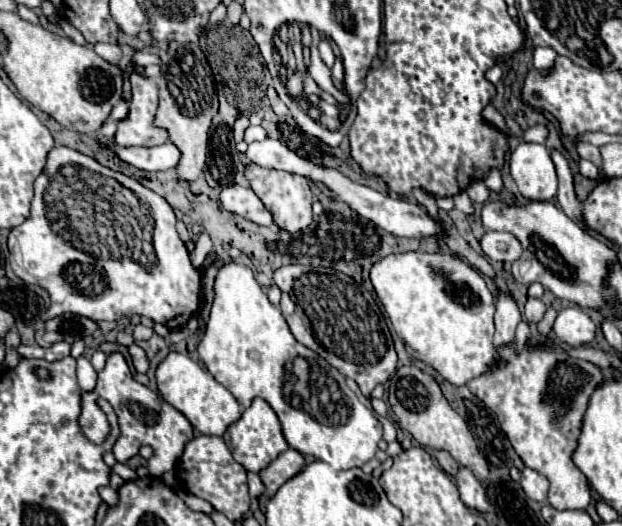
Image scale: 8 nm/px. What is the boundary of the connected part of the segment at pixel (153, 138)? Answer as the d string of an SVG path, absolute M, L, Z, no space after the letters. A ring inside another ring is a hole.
M132 74L132 104L128 110L128 118L118 122L116 144L122 148L130 146L156 146L168 140L168 132L164 128L154 126L154 116L158 110L158 86L154 80Z

